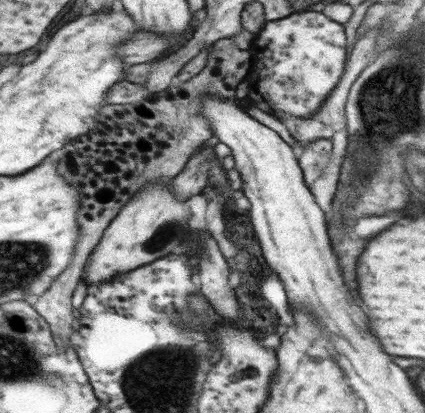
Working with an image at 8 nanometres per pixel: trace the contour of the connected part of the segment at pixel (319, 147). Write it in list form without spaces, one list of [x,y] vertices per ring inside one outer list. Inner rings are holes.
[[[319,138],[311,142],[308,146],[304,146],[299,161],[300,166],[304,169],[309,187],[320,178],[322,171],[329,163],[332,149],[333,144],[331,143],[331,139],[328,138]]]

